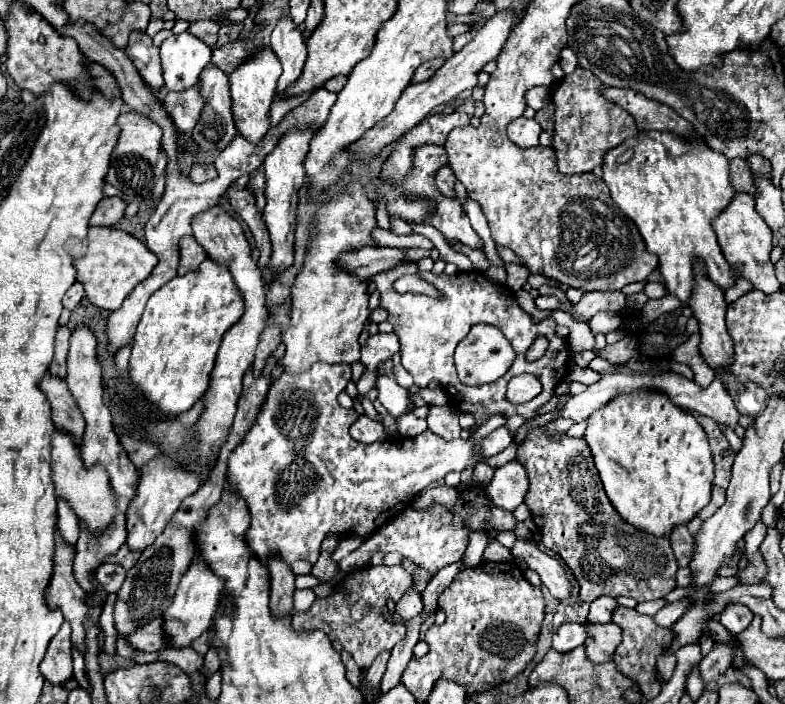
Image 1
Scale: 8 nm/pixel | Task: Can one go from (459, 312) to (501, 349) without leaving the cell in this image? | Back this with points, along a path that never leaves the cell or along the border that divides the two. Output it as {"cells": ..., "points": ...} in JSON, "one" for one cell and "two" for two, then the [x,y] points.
{"cells":"two","points":[[511,367],[516,358],[515,351],[509,340],[502,335],[502,332],[497,327],[485,323],[475,324],[462,341]]}

